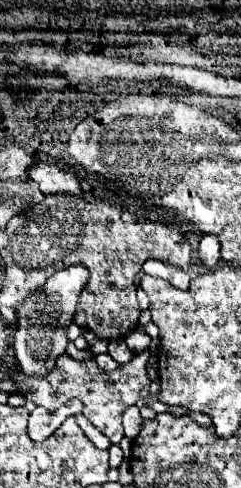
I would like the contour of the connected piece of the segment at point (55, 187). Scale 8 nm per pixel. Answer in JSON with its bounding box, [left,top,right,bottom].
[28,162,82,196]

